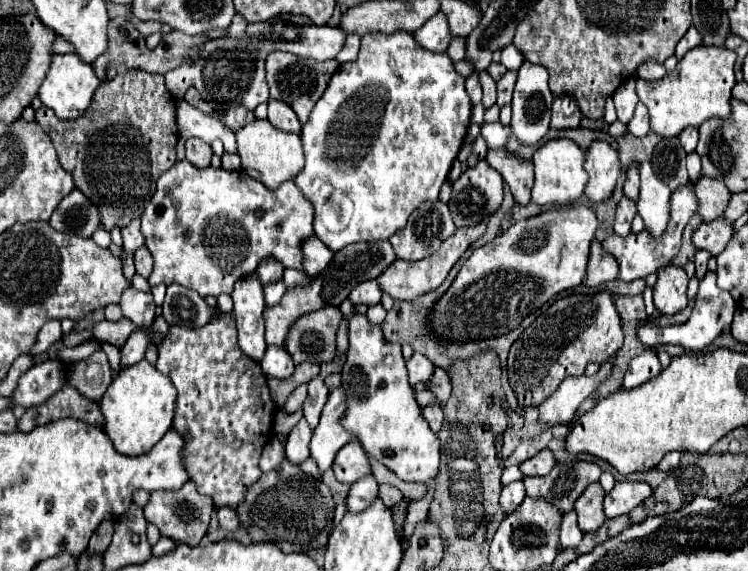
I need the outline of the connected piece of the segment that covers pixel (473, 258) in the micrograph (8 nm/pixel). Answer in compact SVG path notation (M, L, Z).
M564 205L518 221L470 255L452 287L436 301L430 327L448 341L488 339L516 329L524 313L584 281L596 229L596 213L586 205Z

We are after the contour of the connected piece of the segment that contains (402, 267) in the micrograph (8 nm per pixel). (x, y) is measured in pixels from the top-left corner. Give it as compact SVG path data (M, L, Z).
M480 223L480 225L474 225L474 227L466 227L466 229L456 229L456 233L452 237L448 237L442 247L432 253L430 257L422 259L422 261L402 261L402 259L396 259L376 281L380 285L380 289L384 293L388 293L392 299L400 299L400 301L412 301L424 293L430 293L434 289L438 289L442 285L442 281L448 277L450 269L454 267L454 263L462 257L462 253L476 241L482 237L482 233L486 231L486 225Z

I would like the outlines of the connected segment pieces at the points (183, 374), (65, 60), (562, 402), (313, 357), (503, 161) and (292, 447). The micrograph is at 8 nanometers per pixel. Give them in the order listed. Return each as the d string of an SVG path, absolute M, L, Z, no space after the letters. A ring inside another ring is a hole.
M222 315L198 329L182 329L174 325L166 335L164 343L158 347L158 353L158 371L168 375L178 389L174 427L182 433L186 441L184 463L190 473L190 479L196 483L198 493L214 497L216 507L236 507L244 499L248 485L252 485L262 475L258 467L260 451L270 439L276 411L260 363L242 353L238 345L236 325L230 315Z
M74 53L54 55L50 61L50 69L38 89L38 97L46 107L54 109L54 113L60 119L76 119L88 109L94 89L98 85L100 85L100 79L94 75L94 69L90 65L86 65L84 61L80 61L80 57L76 57Z
M604 363L602 369L592 375L592 377L576 377L576 379L566 379L562 381L562 385L558 387L556 393L552 393L538 409L538 421L540 425L570 425L574 415L576 415L576 409L578 405L610 375L610 369L612 369L612 363Z
M336 307L304 313L294 321L286 339L286 351L294 363L326 363L336 357L336 329L342 313Z
M506 147L496 149L496 151L488 151L486 161L502 173L504 181L512 189L514 199L518 203L526 205L530 201L530 189L532 189L532 183L534 183L534 165L532 165L532 161L512 155Z
M302 419L288 435L288 441L286 441L286 457L292 461L292 463L302 463L310 457L310 437L312 437L312 429L310 425Z

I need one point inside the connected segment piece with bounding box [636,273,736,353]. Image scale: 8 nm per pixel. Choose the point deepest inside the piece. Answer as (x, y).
(712, 315)

